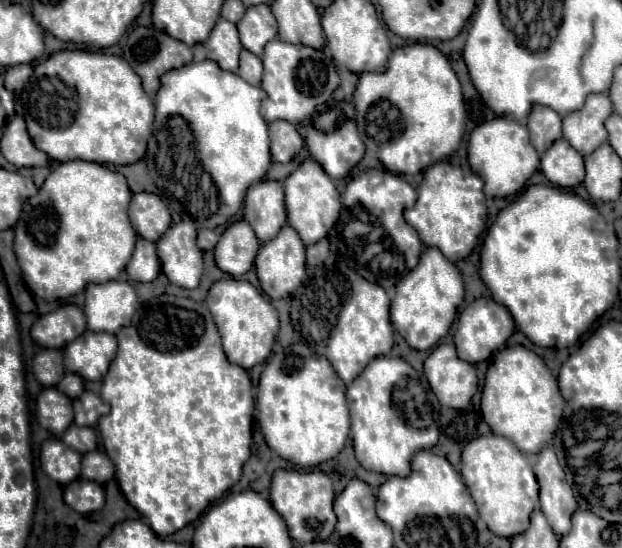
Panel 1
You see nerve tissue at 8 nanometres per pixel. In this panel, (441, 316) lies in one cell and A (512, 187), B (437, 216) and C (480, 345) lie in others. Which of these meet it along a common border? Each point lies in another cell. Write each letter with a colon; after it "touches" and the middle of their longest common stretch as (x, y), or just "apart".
A: apart
B: touches (442, 253)
C: touches (456, 318)

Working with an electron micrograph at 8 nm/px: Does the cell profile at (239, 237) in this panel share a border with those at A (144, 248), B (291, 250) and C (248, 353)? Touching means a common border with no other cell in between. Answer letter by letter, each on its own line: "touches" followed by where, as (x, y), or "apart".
A: apart
B: touches (255, 255)
C: touches (233, 276)

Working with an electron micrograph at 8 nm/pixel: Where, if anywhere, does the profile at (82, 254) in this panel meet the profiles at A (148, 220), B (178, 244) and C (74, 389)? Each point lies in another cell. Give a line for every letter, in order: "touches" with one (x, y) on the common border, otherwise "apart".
A: touches (129, 217)
B: apart
C: apart

